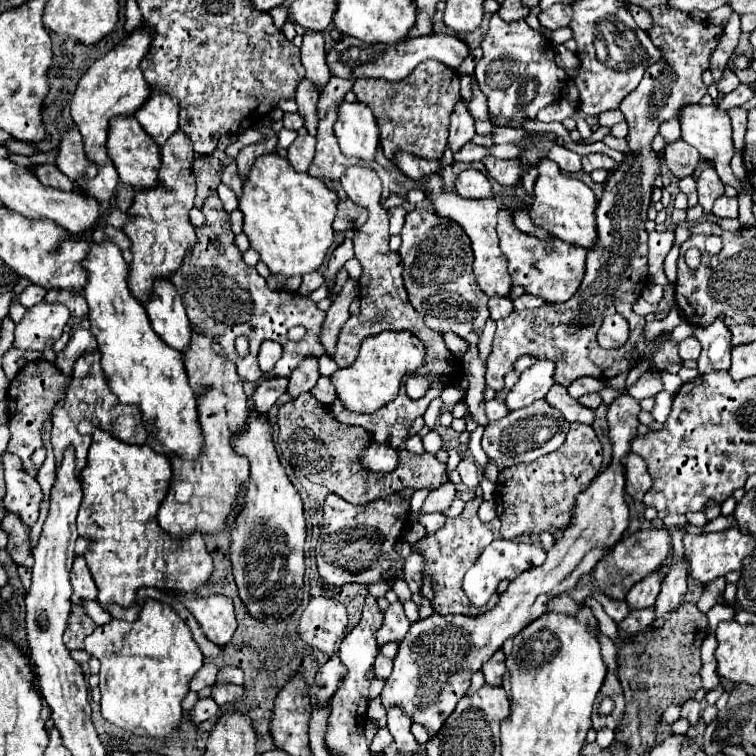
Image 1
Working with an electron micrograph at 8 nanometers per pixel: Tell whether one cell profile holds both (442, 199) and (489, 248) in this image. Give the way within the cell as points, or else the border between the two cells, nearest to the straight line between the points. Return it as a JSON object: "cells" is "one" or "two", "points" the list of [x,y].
{"cells":"one","points":[[470,223]]}

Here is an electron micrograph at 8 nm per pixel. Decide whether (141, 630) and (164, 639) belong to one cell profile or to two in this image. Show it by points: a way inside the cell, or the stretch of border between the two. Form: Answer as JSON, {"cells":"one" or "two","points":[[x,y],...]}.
{"cells":"one","points":[[148,644]]}

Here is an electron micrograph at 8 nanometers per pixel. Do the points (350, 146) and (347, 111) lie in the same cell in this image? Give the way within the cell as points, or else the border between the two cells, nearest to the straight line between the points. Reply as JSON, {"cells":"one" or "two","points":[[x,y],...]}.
{"cells":"one","points":[[350,129]]}

